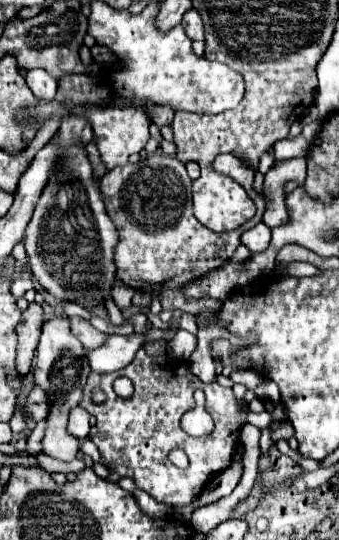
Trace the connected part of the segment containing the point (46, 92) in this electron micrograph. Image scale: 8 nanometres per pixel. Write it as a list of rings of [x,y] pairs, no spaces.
[[[30,69],[26,73],[26,83],[38,99],[54,99],[56,89],[58,89],[58,81],[42,69]]]

